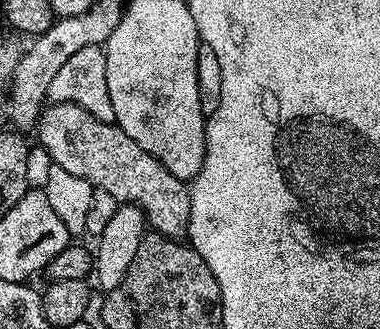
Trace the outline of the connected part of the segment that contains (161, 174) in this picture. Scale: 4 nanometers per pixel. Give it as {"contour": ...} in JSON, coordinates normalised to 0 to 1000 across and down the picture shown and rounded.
{"contour":[[[134,310],[103,353],[100,441],[121,450],[137,495],[208,535],[239,568],[287,584],[316,620],[376,635],[389,690],[439,723],[479,726],[503,678],[503,581],[429,492],[416,492],[361,426],[339,426],[316,383],[255,365],[189,310]]]}

